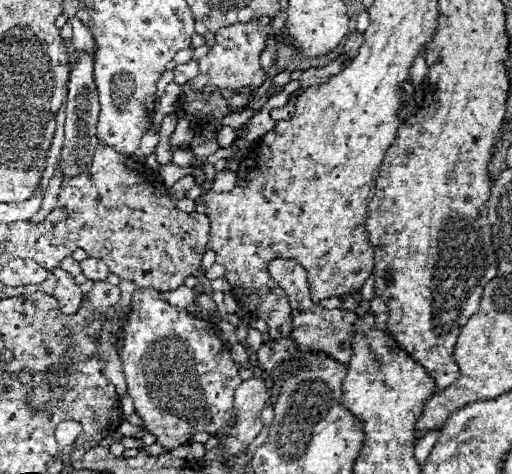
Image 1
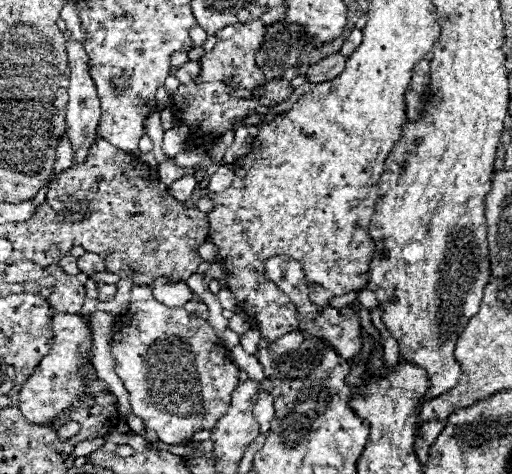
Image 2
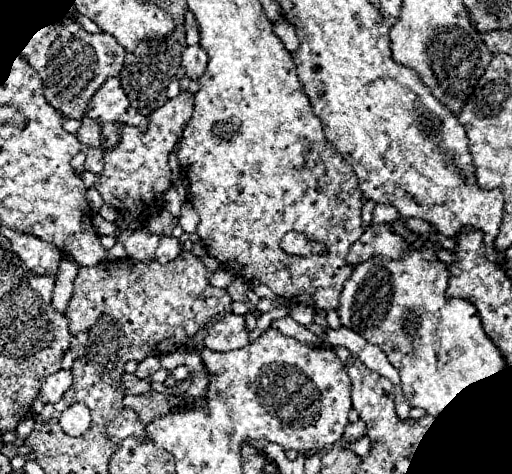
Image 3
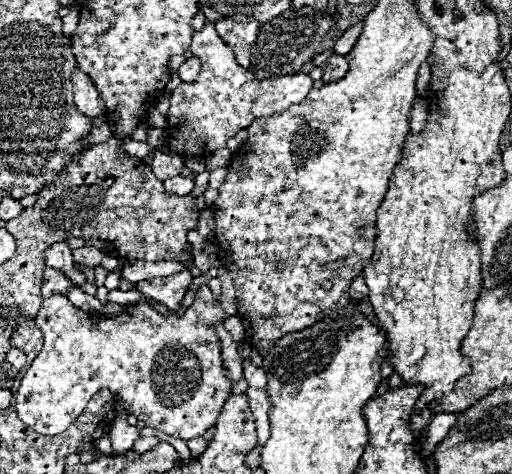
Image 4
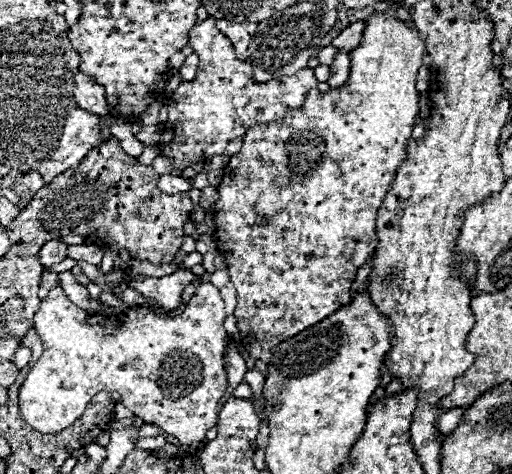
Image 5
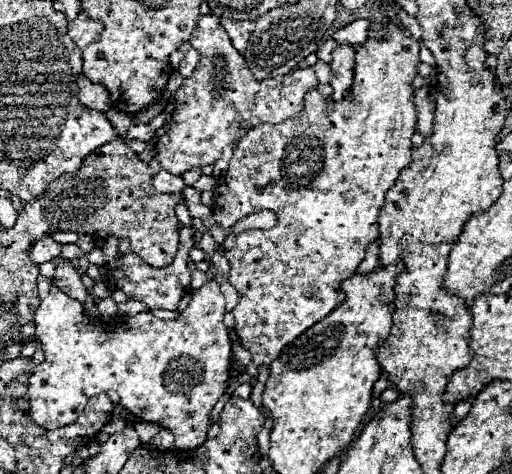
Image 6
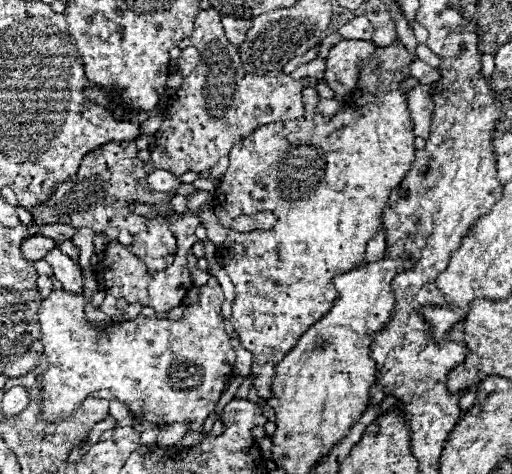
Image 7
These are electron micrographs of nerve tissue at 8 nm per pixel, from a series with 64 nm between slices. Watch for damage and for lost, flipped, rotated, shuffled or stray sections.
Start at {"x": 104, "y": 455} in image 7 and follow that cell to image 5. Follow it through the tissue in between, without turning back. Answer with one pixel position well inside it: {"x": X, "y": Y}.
{"x": 123, "y": 441}

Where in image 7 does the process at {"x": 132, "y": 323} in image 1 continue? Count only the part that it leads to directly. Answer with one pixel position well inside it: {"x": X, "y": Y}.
{"x": 168, "y": 372}

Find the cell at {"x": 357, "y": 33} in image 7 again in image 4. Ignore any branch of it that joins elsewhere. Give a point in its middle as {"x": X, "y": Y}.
{"x": 343, "y": 47}

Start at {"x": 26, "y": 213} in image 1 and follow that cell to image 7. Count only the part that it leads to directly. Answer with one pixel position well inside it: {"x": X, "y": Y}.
{"x": 5, "y": 213}

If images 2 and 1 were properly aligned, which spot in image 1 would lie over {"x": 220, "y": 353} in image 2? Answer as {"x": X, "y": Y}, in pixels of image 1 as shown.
{"x": 220, "y": 353}

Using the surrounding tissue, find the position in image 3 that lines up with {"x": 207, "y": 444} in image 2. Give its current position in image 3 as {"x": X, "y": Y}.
{"x": 361, "y": 422}

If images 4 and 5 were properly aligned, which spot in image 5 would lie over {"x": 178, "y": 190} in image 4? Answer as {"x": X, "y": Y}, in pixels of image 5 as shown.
{"x": 178, "y": 190}

